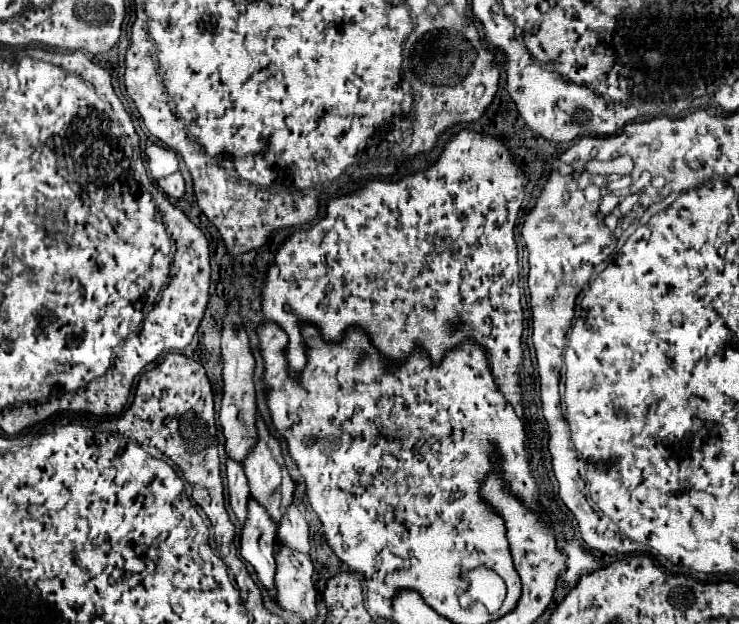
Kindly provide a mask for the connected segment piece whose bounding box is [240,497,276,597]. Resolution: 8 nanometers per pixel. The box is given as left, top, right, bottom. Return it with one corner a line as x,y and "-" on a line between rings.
250,497
246,527
242,527
242,537
240,537
240,555
256,569
258,579
266,589
270,589
272,597
276,595
274,539
276,539
276,527
274,523
270,523
270,515
266,515
266,511
258,507
258,501

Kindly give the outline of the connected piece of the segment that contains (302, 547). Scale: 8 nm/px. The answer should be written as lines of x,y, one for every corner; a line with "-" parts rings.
290,505
290,511
286,511
286,519
278,523
278,539
294,551
308,553
308,523
296,505

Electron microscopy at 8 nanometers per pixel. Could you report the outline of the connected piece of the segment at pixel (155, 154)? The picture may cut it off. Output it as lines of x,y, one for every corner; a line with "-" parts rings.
148,145
146,159
148,159
148,169
154,179
160,179
178,171
178,155
164,145

